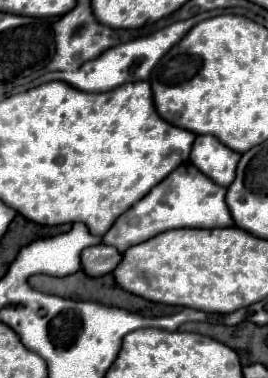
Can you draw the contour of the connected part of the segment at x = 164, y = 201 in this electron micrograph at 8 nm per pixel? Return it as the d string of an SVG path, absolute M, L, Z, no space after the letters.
M182 163L176 171L172 171L162 183L158 183L144 199L132 205L132 209L108 229L104 235L104 243L114 245L118 251L126 251L138 243L144 243L152 235L180 229L180 227L232 227L234 219L226 205L226 189L212 183L204 173L200 173L192 163Z

